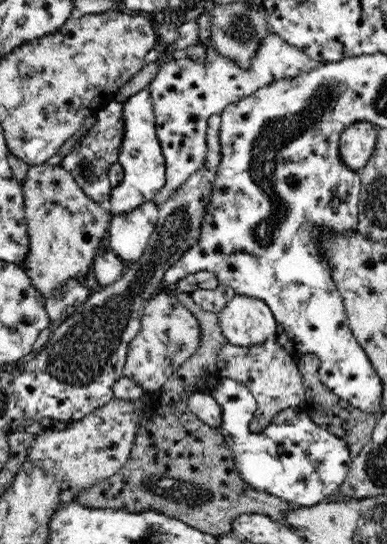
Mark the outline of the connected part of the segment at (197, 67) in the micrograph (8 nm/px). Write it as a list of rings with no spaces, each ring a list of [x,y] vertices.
[[[271,29],[258,45],[247,69],[218,54],[210,54],[206,61],[194,61],[188,57],[165,59],[146,87],[153,98],[158,140],[166,162],[165,185],[153,200],[157,206],[170,198],[170,193],[186,182],[190,175],[205,166],[209,145],[206,126],[212,114],[222,114],[226,106],[254,94],[270,82],[310,72],[323,63],[311,59],[296,46],[289,45]]]

